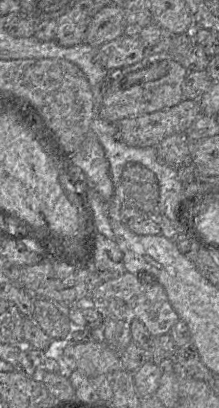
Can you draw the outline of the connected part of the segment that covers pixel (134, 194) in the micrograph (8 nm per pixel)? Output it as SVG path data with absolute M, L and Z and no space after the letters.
M135 162L126 164L109 204L111 220L120 220L122 208L139 209L146 214L156 212L159 184L155 174Z

